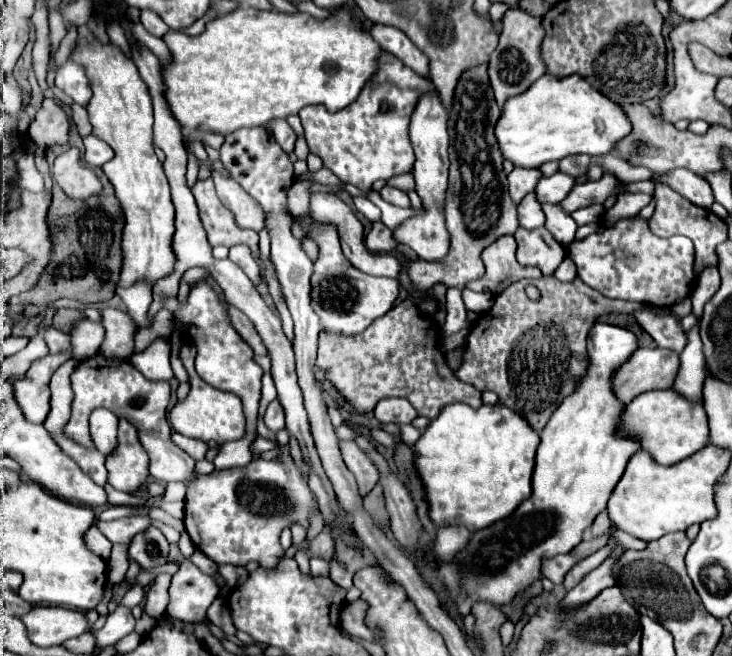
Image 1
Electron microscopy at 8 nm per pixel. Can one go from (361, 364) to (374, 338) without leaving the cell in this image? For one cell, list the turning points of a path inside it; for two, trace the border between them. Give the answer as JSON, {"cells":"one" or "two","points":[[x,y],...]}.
{"cells":"one","points":[[361,349]]}

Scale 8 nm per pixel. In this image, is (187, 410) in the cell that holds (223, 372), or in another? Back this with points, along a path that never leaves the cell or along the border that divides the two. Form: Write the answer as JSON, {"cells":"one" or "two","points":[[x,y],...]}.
{"cells":"two","points":[[187,342],[195,345],[196,358],[194,365],[198,375],[207,384],[213,386],[213,388],[232,392],[241,399],[246,418],[246,428]]}

